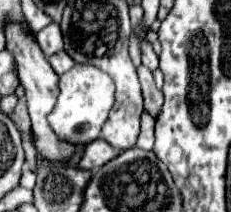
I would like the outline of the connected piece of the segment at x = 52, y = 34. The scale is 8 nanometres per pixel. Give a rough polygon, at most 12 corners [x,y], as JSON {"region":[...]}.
{"region":[[56,23],[38,31],[38,45],[46,57],[64,49]]}

